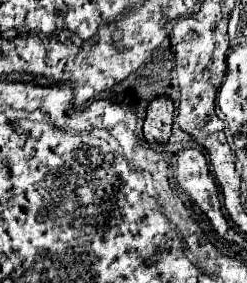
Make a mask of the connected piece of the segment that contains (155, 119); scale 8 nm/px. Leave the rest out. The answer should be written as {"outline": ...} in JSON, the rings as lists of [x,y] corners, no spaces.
{"outline":[[[157,97],[147,107],[143,135],[149,143],[165,143],[171,135],[173,101],[169,97]]]}

